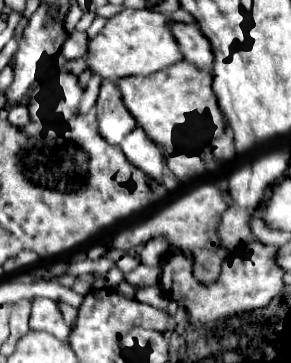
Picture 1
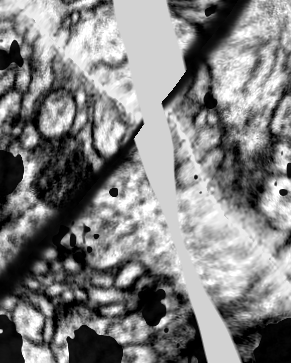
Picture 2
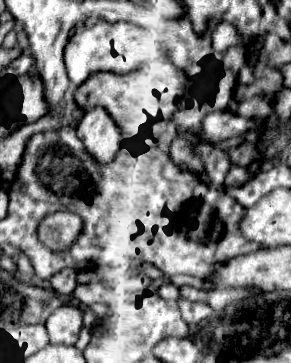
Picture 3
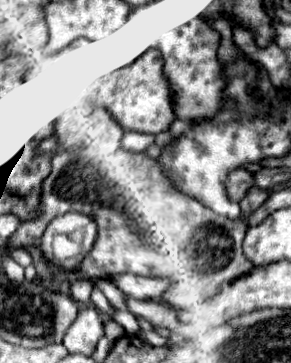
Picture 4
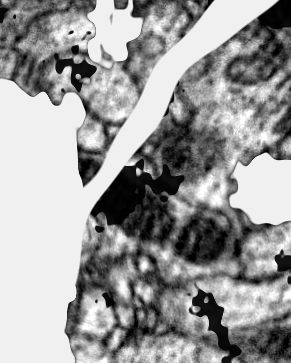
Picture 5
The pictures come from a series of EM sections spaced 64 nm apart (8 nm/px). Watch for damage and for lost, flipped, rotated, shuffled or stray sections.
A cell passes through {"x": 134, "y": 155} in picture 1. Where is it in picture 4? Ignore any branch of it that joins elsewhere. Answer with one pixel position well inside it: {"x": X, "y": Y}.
{"x": 137, "y": 142}

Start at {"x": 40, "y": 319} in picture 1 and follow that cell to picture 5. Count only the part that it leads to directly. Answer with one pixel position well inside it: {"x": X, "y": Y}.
{"x": 98, "y": 312}

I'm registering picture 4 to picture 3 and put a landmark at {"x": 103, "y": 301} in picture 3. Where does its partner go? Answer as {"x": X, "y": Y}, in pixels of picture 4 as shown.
{"x": 119, "y": 316}

